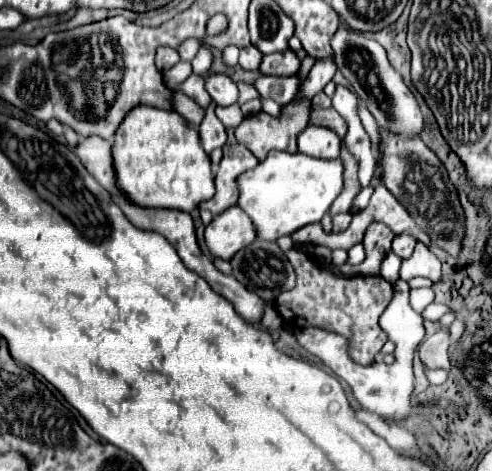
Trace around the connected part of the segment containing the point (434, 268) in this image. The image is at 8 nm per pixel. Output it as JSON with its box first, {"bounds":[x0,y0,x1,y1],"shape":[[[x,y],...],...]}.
{"bounds":[401,242,441,283],"shape":[[[420,242],[415,246],[413,255],[409,259],[405,259],[401,265],[401,279],[403,281],[421,275],[421,277],[429,277],[433,283],[437,283],[439,273],[441,273],[439,259]]]}

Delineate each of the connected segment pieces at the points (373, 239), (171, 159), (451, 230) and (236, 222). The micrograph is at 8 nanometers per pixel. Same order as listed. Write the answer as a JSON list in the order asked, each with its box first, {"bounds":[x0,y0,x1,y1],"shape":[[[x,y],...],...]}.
[{"bounds":[331,221,393,279],"shape":[[[373,221],[367,231],[365,231],[365,239],[363,239],[363,245],[365,245],[365,261],[359,263],[359,265],[341,265],[341,267],[331,267],[331,271],[343,279],[349,279],[349,277],[365,277],[365,275],[379,275],[379,265],[383,261],[383,257],[387,255],[387,251],[391,249],[391,241],[393,241],[393,231],[383,225],[383,223],[377,223]]]},{"bounds":[113,105,215,213],"shape":[[[151,105],[133,107],[115,133],[113,163],[119,187],[141,207],[169,207],[189,213],[215,193],[211,159],[201,147],[199,131],[175,111]]]},{"bounds":[381,135,465,257],"shape":[[[387,135],[387,143],[381,145],[381,171],[383,185],[413,215],[415,223],[435,239],[433,243],[453,257],[459,255],[465,237],[465,213],[441,159],[421,139]]]},{"bounds":[205,205,253,261],"shape":[[[237,205],[217,215],[205,227],[205,245],[215,259],[229,261],[239,249],[243,249],[253,239],[253,223]]]}]

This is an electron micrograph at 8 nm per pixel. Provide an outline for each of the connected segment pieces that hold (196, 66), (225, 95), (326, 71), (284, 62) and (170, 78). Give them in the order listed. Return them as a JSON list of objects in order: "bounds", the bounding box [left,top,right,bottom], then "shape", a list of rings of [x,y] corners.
[{"bounds":[191,45,213,75],"shape":[[[203,45],[191,63],[193,63],[193,73],[197,73],[197,75],[209,71],[209,67],[211,67],[211,63],[213,63],[213,53],[211,53],[211,49]]]},{"bounds":[205,73,237,105],"shape":[[[205,73],[205,89],[217,105],[233,105],[237,101],[237,85],[227,73]]]},{"bounds":[299,57,337,99],"shape":[[[331,57],[317,59],[313,69],[311,69],[311,73],[309,73],[309,77],[303,83],[303,89],[301,89],[299,97],[311,99],[315,93],[319,93],[333,79],[335,71],[337,71],[337,65],[335,65],[335,61]]]},{"bounds":[259,49,299,77],"shape":[[[287,49],[283,53],[271,53],[263,55],[263,63],[259,65],[259,71],[263,75],[275,75],[275,77],[291,77],[299,69],[299,57]]]},{"bounds":[163,61,191,91],"shape":[[[179,61],[177,65],[173,65],[173,67],[163,75],[163,81],[165,81],[165,85],[167,85],[171,91],[175,91],[189,75],[191,75],[191,63]]]}]

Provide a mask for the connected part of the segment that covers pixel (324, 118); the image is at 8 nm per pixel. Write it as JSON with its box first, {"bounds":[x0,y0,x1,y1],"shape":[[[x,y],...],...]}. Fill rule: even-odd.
{"bounds":[311,107,347,135],"shape":[[[333,107],[313,111],[311,113],[311,123],[319,123],[319,125],[325,125],[325,127],[331,127],[337,135],[347,131],[347,121]]]}

